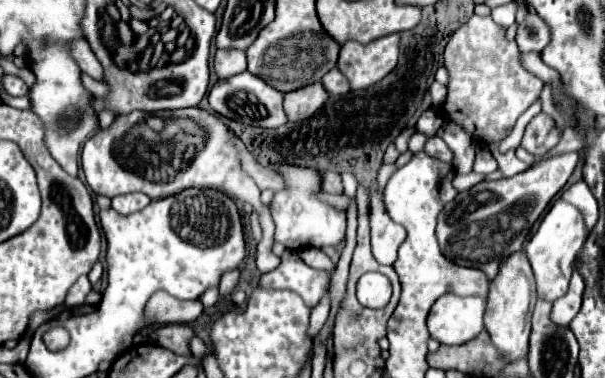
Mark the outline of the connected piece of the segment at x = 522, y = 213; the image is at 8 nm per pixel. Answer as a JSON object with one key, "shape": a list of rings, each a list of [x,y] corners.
{"shape":[[[577,152],[561,154],[561,156],[555,156],[555,158],[549,158],[549,160],[541,160],[533,168],[529,168],[521,174],[515,174],[511,178],[483,180],[483,182],[475,184],[473,188],[469,188],[465,192],[459,192],[455,196],[455,200],[451,200],[443,206],[443,210],[439,212],[439,218],[437,218],[437,240],[439,240],[443,256],[453,260],[455,264],[461,264],[461,266],[467,266],[467,268],[479,268],[479,270],[487,272],[489,280],[495,278],[497,270],[499,270],[499,264],[507,256],[511,256],[513,252],[523,248],[533,224],[539,220],[539,216],[543,214],[543,210],[547,208],[551,198],[567,184],[569,176],[573,174],[573,170],[577,166],[577,160],[579,160]]]}

